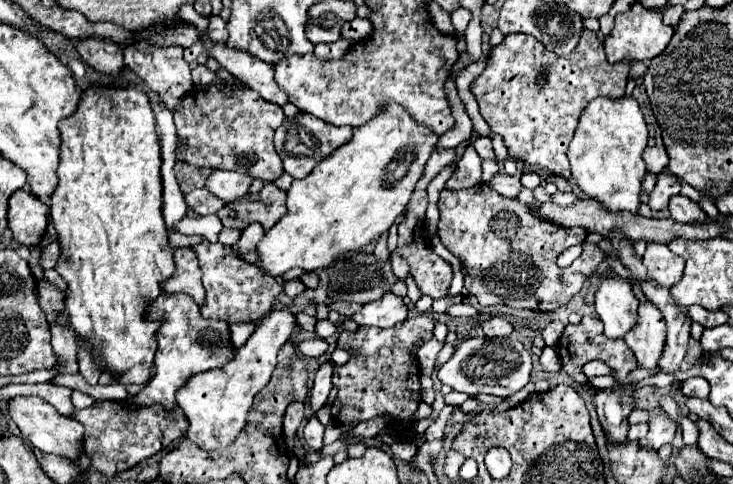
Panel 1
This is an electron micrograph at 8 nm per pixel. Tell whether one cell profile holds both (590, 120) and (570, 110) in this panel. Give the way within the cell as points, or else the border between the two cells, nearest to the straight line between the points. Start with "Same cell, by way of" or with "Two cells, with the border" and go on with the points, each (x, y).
Two cells, with the border (572, 181), (567, 151), (584, 108), (594, 98), (598, 98), (598, 96), (610, 98), (625, 96)

